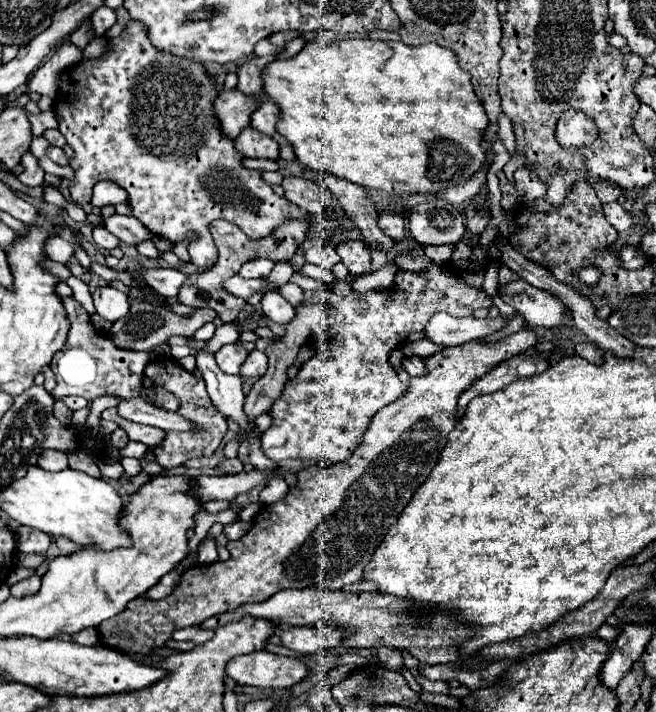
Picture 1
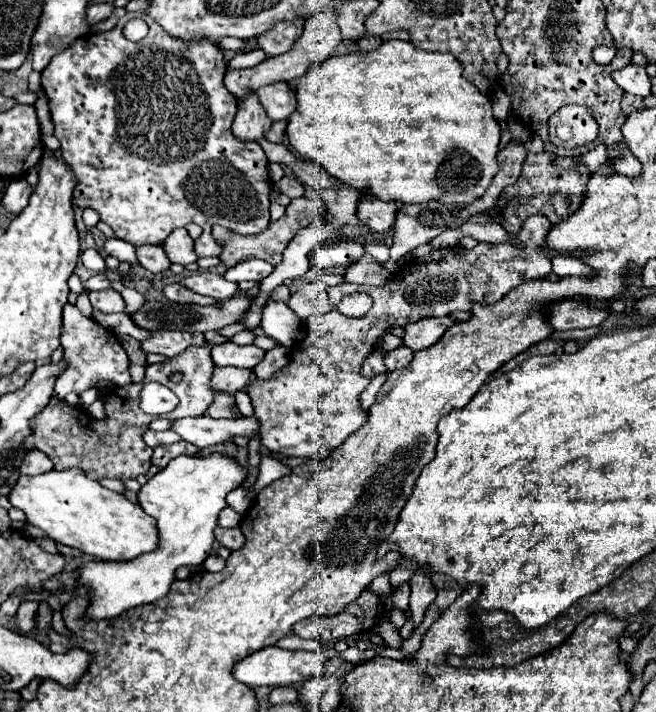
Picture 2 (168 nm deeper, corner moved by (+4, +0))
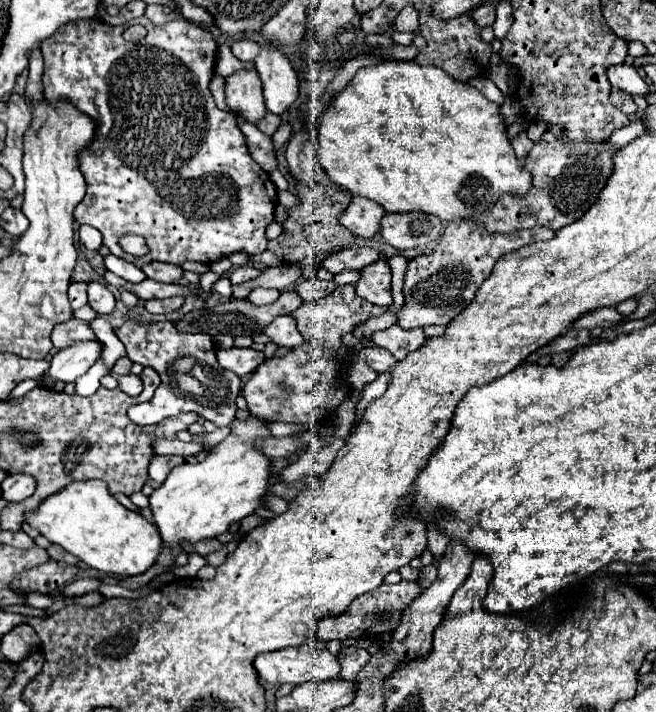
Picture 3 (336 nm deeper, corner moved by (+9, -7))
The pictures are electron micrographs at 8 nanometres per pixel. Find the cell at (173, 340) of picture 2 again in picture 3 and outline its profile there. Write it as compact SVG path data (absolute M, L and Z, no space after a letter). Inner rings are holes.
M128 319L120 329L116 329L116 335L134 363L154 367L162 379L150 401L130 407L128 415L134 423L154 425L166 417L192 411L202 419L212 421L216 427L230 427L236 415L236 397L240 395L242 379L216 365L216 345L210 335L182 333L172 323L150 323L150 327L138 327L138 321L134 319ZM180 363L184 365L182 371ZM186 393L193 394L196 399Z

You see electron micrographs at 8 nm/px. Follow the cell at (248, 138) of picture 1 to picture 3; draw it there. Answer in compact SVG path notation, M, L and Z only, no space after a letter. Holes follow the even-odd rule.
M242 69L226 77L226 103L250 123L256 123L264 117L266 105L262 81L256 69Z

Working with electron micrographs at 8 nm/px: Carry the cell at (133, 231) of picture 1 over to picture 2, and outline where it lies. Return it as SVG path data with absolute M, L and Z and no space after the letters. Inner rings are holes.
M141 244L137 250L137 260L143 268L147 268L149 272L157 274L157 272L163 272L171 266L169 258L165 256L163 248L161 246L151 246L151 244Z

